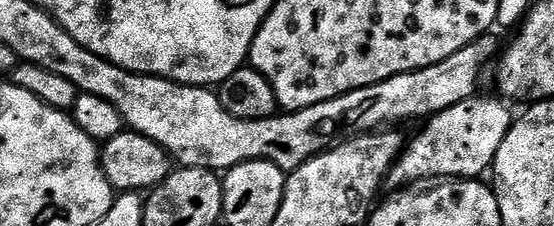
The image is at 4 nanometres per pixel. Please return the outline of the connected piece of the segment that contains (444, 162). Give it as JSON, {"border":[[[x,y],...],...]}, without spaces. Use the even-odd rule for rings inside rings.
{"border":[[[474,97],[459,101],[459,105],[451,105],[451,109],[443,109],[437,115],[430,115],[425,127],[414,139],[405,144],[404,151],[389,171],[388,186],[401,189],[404,183],[413,183],[416,179],[433,179],[429,181],[452,181],[454,179],[481,179],[492,168],[495,157],[499,153],[499,145],[503,145],[503,137],[513,128],[515,112],[504,98],[481,99]]]}

